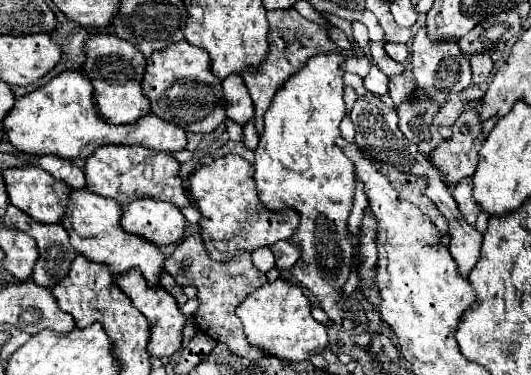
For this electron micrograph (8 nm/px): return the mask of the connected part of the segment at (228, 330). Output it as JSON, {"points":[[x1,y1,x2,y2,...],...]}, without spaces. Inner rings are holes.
{"points":[[192,233,164,261,164,271,168,271,180,287,184,287,184,285,196,287,196,291,198,291,196,297,200,301,200,307,194,313,194,321,200,331,210,335,214,341,224,343,238,357,246,357,246,359,262,359,264,357,258,349,248,345,244,331,242,331,242,323,234,313,234,309,246,299,246,295,250,291,262,287,268,281,266,275,260,273,252,265,250,253,238,253,234,259,228,259,224,263,214,263,212,259,208,259,208,253,202,245,200,235]]}

